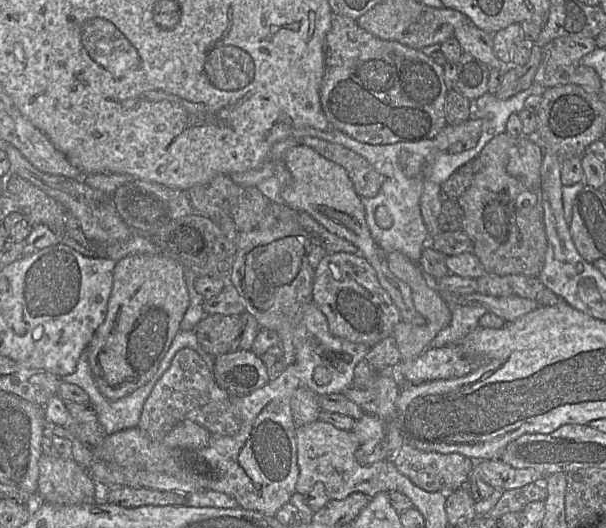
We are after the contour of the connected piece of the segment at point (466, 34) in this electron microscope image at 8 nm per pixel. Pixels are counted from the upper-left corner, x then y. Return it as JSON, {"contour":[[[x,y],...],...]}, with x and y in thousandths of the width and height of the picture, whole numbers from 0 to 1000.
{"contour":[[[779,42],[752,53],[749,72],[767,100],[777,102],[809,131],[833,134],[838,129],[815,100],[814,64],[787,53]]]}

